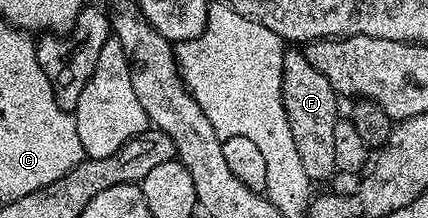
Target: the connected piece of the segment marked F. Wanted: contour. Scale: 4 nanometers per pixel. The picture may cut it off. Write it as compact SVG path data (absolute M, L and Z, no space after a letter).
M289 49L283 61L283 81L281 96L285 102L285 112L291 125L291 137L295 137L295 149L299 149L299 157L303 161L303 169L314 184L332 180L338 169L335 165L335 125L339 118L337 91L311 65L308 54L301 49Z

